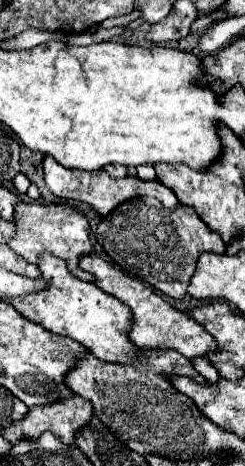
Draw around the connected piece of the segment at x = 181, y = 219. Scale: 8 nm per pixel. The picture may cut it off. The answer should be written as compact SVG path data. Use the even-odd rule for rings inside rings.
M152 197L128 199L108 217L102 217L96 229L96 241L116 265L172 299L182 299L186 295L188 279L192 277L192 269L196 269L196 257L200 253L226 253L226 243L200 221L192 207L180 205L170 211Z

